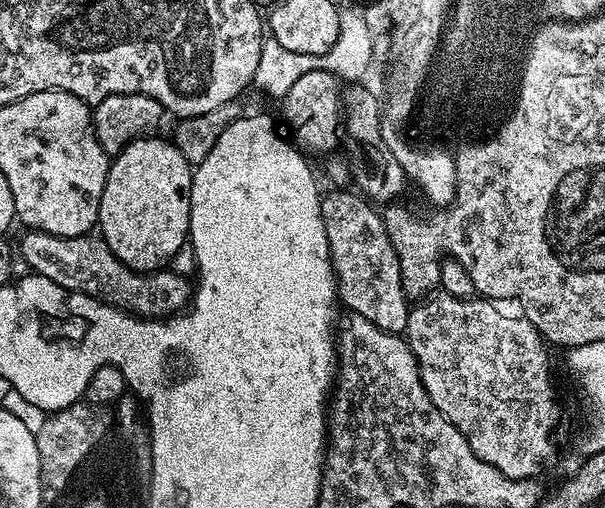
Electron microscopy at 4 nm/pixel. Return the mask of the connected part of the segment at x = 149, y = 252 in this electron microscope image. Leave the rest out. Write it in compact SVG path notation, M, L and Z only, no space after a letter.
M148 136L139 138L135 142L130 142L120 154L114 155L110 159L107 167L107 179L105 180L105 192L101 192L101 204L99 205L99 221L97 223L98 233L104 242L107 242L113 254L117 256L117 260L121 260L131 270L136 271L156 271L166 267L171 261L171 257L179 251L188 241L191 233L191 176L193 167L190 162L185 160L185 156L181 156L181 152L175 147L174 141L167 142L160 136Z

